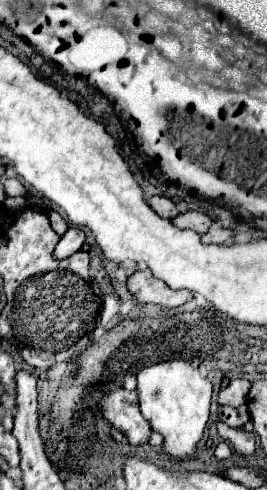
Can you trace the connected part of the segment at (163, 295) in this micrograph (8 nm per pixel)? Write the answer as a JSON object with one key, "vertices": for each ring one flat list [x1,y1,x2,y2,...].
{"vertices":[[136,270,128,278,128,290,134,294,134,298,142,304,154,302,164,308,176,308,190,300,192,292,188,290,172,290,164,284,164,280,156,278,150,270]]}

